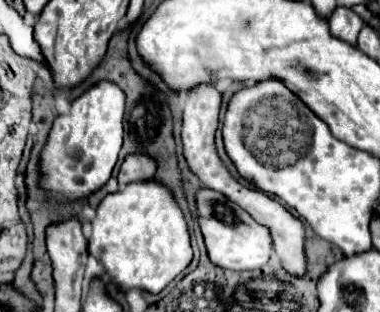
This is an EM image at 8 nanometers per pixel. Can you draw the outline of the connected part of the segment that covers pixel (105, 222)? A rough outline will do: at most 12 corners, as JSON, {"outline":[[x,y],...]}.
{"outline":[[157,181],[107,195],[89,255],[121,293],[157,295],[193,257]]}

